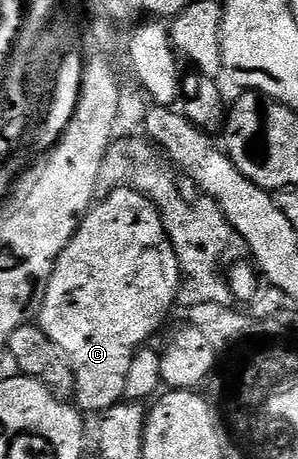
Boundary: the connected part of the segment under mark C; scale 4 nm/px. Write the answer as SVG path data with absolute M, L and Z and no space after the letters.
M131 186L115 187L107 195L110 196L99 198L83 215L77 233L54 263L54 272L36 315L37 326L48 333L65 362L66 359L70 362L75 379L72 399L86 413L104 413L123 402L132 357L161 329L162 322L178 303L178 288L182 286L182 270L162 224L159 204Z

